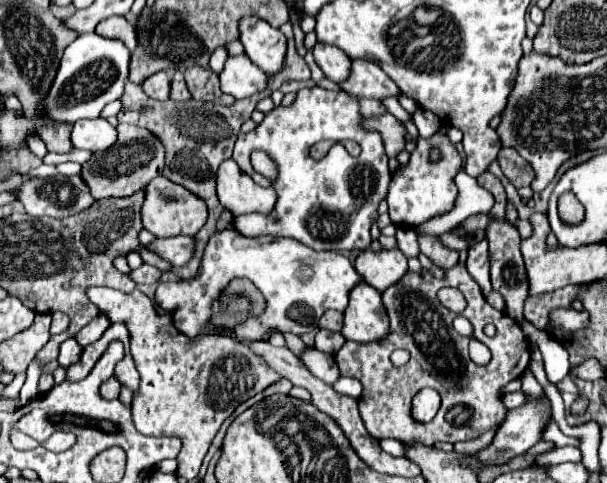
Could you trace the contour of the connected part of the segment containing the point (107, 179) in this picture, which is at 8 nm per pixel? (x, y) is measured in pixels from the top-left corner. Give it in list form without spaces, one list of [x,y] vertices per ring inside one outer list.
[[[117,124],[117,142],[111,150],[93,152],[91,160],[81,164],[81,178],[91,188],[91,196],[95,200],[103,198],[127,198],[143,190],[155,176],[161,174],[165,166],[163,144],[151,136],[151,132],[131,126],[131,124]]]

